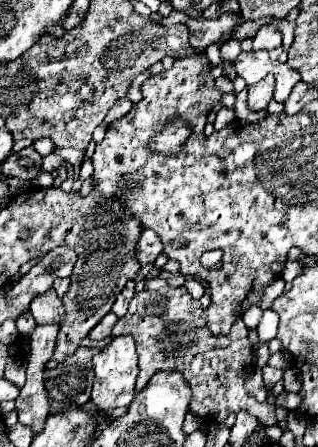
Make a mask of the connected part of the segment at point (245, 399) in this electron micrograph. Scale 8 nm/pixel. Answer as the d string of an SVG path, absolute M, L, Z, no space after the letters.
M164 286L158 292L142 290L134 294L130 308L112 330L114 336L132 334L140 356L140 374L136 390L146 388L150 378L160 370L180 372L192 388L190 412L208 424L222 424L228 414L250 410L250 414L262 420L262 426L276 424L276 402L258 402L244 388L246 372L252 366L254 346L248 340L248 328L238 316L226 336L214 336L204 324L204 308L200 300L194 300L188 290Z

